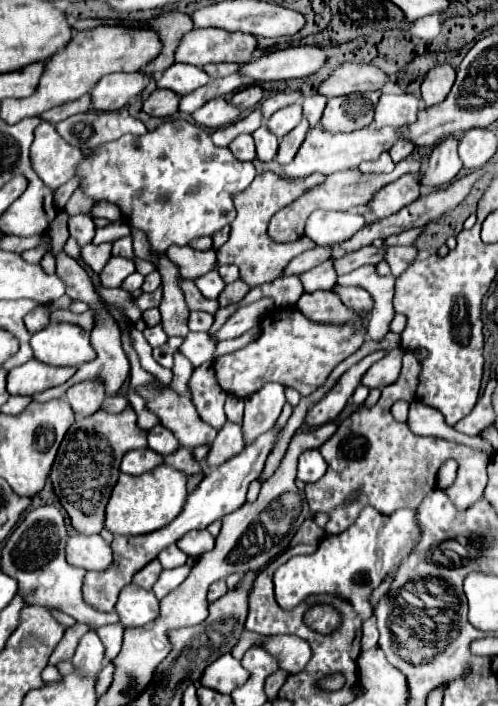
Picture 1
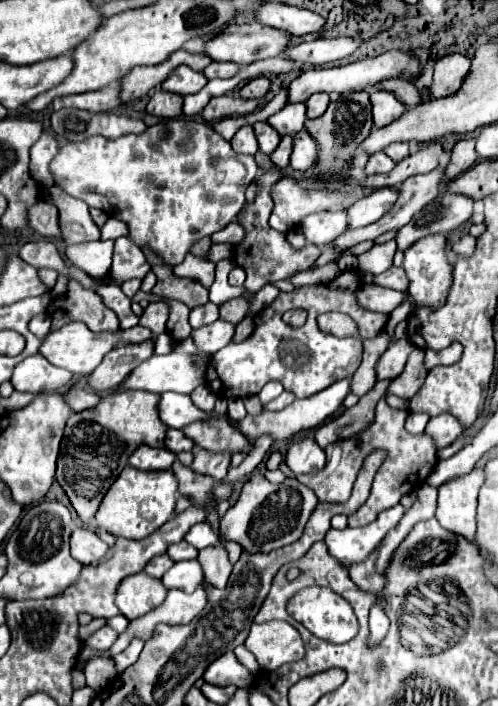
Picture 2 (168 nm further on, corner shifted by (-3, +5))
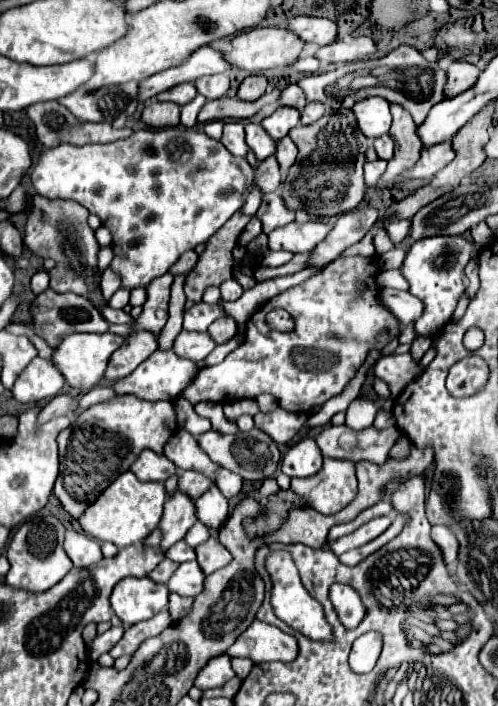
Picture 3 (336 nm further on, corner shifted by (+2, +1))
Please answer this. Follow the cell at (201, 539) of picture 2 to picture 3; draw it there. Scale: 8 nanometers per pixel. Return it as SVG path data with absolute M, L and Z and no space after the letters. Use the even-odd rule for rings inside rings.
M196 522L196 524L188 530L188 534L184 536L184 540L186 540L192 548L196 548L196 546L202 544L204 540L208 540L208 536L210 536L208 528L206 528L202 522Z

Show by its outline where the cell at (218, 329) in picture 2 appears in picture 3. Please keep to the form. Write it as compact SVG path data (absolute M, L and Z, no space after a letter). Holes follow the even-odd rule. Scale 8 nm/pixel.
M182 330L174 340L174 352L180 358L188 358L192 362L204 360L214 350L214 340L208 338L206 332L186 332Z

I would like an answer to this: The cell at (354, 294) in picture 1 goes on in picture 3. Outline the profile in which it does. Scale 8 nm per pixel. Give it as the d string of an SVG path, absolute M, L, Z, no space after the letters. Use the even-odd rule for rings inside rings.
M384 288L380 292L380 302L390 308L390 312L400 320L402 326L412 324L420 318L424 312L424 304L412 296L410 292L404 290L394 290L394 288Z

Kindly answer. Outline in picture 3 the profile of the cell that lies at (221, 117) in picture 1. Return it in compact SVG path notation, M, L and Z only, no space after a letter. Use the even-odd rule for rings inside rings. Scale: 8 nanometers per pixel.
M272 88L270 92L266 92L256 102L244 102L244 100L228 98L228 96L218 98L218 100L210 100L210 102L206 102L202 106L202 110L198 114L198 122L200 124L206 124L206 122L212 122L212 120L224 120L224 118L244 120L244 118L254 116L264 104L278 102L278 96L280 96L280 90L278 88Z

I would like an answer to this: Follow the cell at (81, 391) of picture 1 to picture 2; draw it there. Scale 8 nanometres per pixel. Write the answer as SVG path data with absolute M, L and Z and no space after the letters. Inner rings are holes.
M153 340L141 344L121 344L113 348L103 362L87 376L87 384L97 392L111 392L121 386L125 378L153 354Z

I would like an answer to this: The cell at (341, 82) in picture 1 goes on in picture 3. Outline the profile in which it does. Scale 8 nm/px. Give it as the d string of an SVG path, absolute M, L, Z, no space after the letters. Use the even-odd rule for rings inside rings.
M398 104L390 106L392 110L392 128L390 136L396 142L394 156L388 160L388 168L382 176L382 186L392 188L400 182L400 176L404 170L410 170L422 152L422 142L416 134L416 126L412 124L412 116L404 112L404 108L398 108Z

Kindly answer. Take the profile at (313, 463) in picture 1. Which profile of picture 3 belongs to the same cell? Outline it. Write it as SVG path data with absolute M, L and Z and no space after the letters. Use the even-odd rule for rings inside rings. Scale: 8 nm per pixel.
M306 438L292 446L282 460L282 472L290 478L308 478L320 472L322 452L312 438Z

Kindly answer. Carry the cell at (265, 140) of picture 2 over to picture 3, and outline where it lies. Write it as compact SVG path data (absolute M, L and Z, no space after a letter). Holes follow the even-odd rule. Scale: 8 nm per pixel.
M246 124L246 144L256 154L258 160L272 156L276 150L276 142L270 140L270 136L264 132L260 124Z

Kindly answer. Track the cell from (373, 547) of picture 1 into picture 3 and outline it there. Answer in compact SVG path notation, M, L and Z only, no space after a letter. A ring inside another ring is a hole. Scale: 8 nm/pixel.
M380 516L380 518L374 518L370 522L366 522L364 526L360 526L356 532L348 534L348 536L342 536L340 540L332 542L330 544L330 550L336 552L336 556L352 550L352 548L360 548L368 542L372 542L376 536L380 536L388 526L392 524L392 518L390 516Z

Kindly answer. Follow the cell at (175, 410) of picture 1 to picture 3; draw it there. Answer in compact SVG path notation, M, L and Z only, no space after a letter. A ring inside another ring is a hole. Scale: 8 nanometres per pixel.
M254 428L250 432L236 432L236 434L220 434L220 432L210 430L210 432L198 436L198 444L220 466L238 474L242 480L250 480L250 482L272 478L276 474L276 470L280 468L280 462L282 462L280 446L266 432L262 432L258 428Z

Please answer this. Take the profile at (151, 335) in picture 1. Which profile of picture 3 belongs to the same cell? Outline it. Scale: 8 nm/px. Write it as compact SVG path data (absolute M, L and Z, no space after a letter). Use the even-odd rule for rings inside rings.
M106 332L106 334L70 334L54 350L52 362L62 372L62 376L66 378L66 382L72 388L88 392L90 388L100 384L100 380L104 378L104 370L108 366L108 360L110 360L112 352L118 350L122 342L124 342L124 338L118 336L118 334L112 334L112 332Z

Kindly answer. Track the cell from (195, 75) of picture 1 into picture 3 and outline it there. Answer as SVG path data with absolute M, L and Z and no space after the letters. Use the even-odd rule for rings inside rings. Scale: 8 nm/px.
M186 82L186 84L180 84L180 86L176 86L176 88L170 88L170 90L162 92L162 94L158 94L156 98L162 100L162 102L174 102L174 104L178 104L178 106L184 106L184 104L188 104L194 96L196 96L194 84Z

